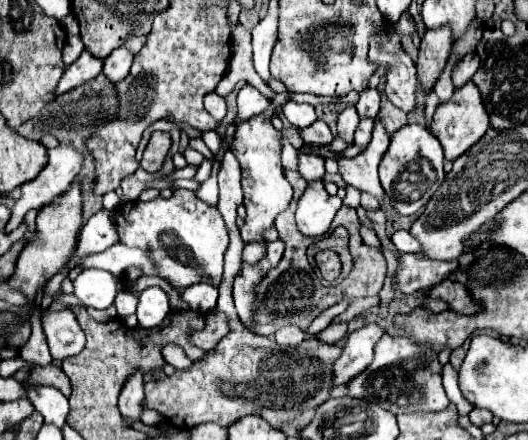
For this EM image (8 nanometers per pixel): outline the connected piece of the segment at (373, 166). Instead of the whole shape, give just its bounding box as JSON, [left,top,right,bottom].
[337,128,390,200]

